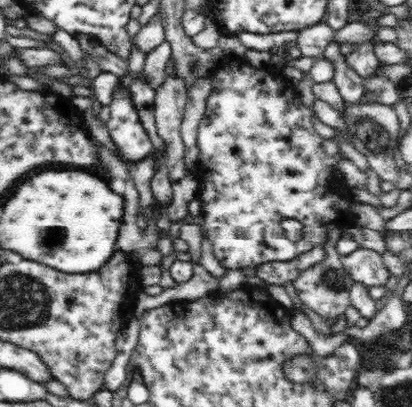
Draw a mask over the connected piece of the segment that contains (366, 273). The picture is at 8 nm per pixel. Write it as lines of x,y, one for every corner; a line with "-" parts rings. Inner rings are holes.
361,249
347,257
342,256
342,262
352,280
366,287
386,286
390,284
390,269
386,267
382,257
374,251

